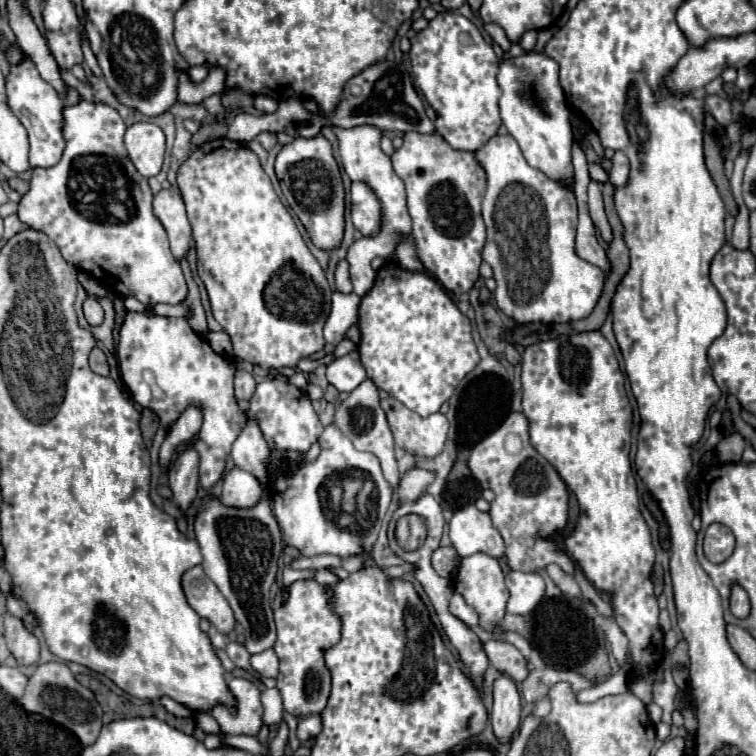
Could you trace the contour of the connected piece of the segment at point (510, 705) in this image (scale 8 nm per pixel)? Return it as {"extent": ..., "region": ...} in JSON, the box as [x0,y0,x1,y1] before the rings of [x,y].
{"extent":[491,676,521,744],"region":[[[501,676],[493,684],[493,710],[491,724],[501,744],[511,742],[513,732],[521,722],[521,702],[515,682],[509,676]]]}

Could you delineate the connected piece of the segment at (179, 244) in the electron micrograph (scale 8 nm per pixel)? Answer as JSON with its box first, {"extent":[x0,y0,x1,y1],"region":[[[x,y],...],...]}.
{"extent":[153,190,191,262],"region":[[[161,190],[153,200],[153,212],[161,220],[161,224],[167,230],[171,252],[177,262],[187,258],[187,252],[191,248],[191,224],[185,214],[185,204],[181,196],[173,190]]]}

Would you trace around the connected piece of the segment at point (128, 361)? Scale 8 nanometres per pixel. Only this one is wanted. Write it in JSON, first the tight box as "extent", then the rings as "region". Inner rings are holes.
{"extent":[117,312,249,490],"region":[[[127,312],[119,330],[117,360],[121,378],[127,384],[133,400],[143,408],[153,410],[167,430],[189,406],[197,406],[201,410],[203,426],[197,438],[187,446],[195,448],[199,454],[201,488],[209,490],[213,484],[217,484],[225,472],[233,442],[249,422],[233,392],[233,376],[239,368],[239,358],[217,354],[205,338],[193,332],[185,318]]]}

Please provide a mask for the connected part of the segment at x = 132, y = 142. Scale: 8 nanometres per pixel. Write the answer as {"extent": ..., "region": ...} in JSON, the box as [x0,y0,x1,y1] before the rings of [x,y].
{"extent":[125,122,165,178],"region":[[[137,122],[125,132],[125,148],[141,176],[151,178],[159,174],[165,154],[165,134],[159,126]]]}

